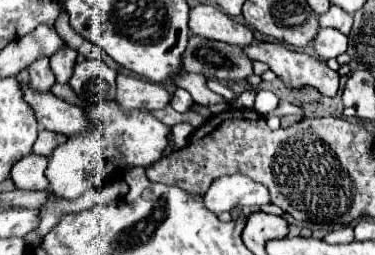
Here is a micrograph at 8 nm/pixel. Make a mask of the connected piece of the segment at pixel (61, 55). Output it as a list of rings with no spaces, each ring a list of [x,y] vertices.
[[[64,43],[64,47],[60,47],[60,51],[56,51],[50,59],[50,65],[52,65],[52,71],[56,75],[56,81],[58,83],[68,83],[68,77],[72,77],[72,67],[74,67],[74,61],[76,61],[78,53],[68,47]]]

